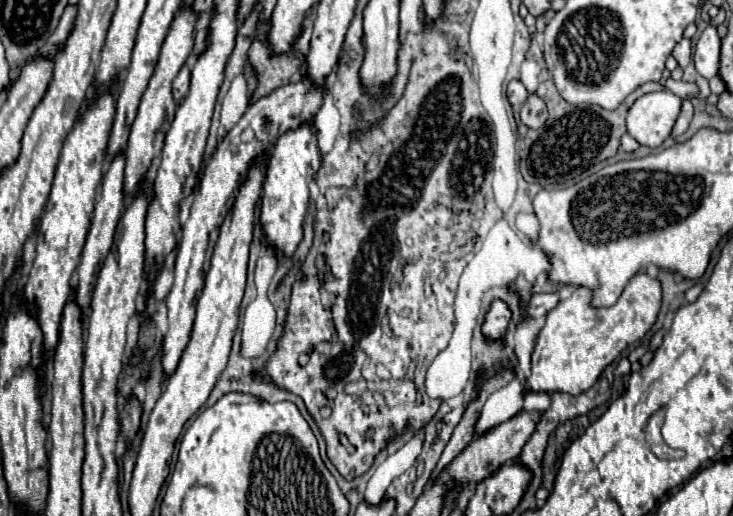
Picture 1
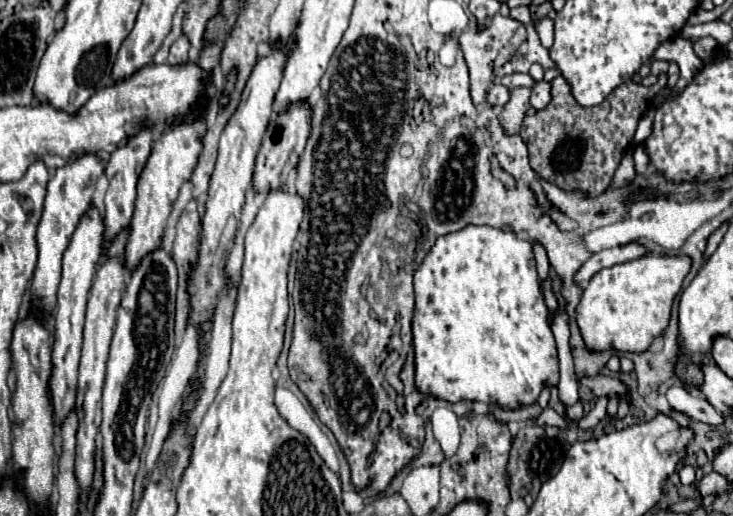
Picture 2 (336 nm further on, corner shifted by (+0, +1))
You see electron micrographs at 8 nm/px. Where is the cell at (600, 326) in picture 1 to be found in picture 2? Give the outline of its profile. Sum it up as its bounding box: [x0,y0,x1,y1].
[576,255,690,353]

